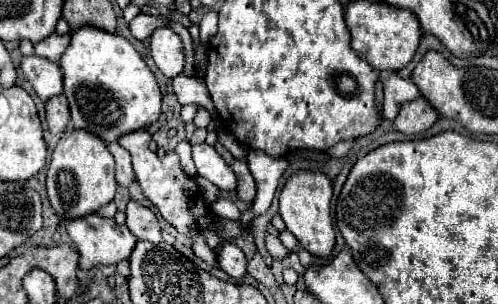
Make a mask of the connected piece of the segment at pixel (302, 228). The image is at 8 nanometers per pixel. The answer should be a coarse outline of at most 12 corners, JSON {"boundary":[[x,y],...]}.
{"boundary":[[291,174],[279,212],[299,244],[317,256],[335,246],[331,180]]}

